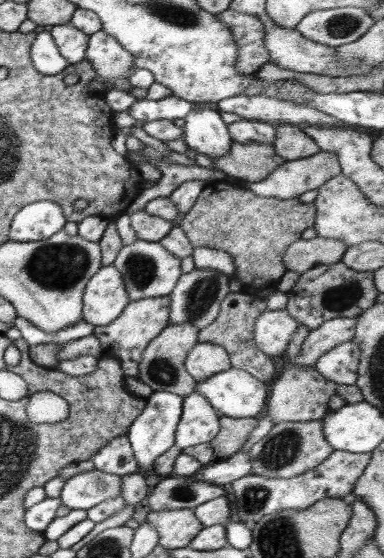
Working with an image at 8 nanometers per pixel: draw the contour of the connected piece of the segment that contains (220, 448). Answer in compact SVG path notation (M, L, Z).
M220 415L220 429L208 443L218 460L233 456L248 441L260 420L255 418L231 418Z

